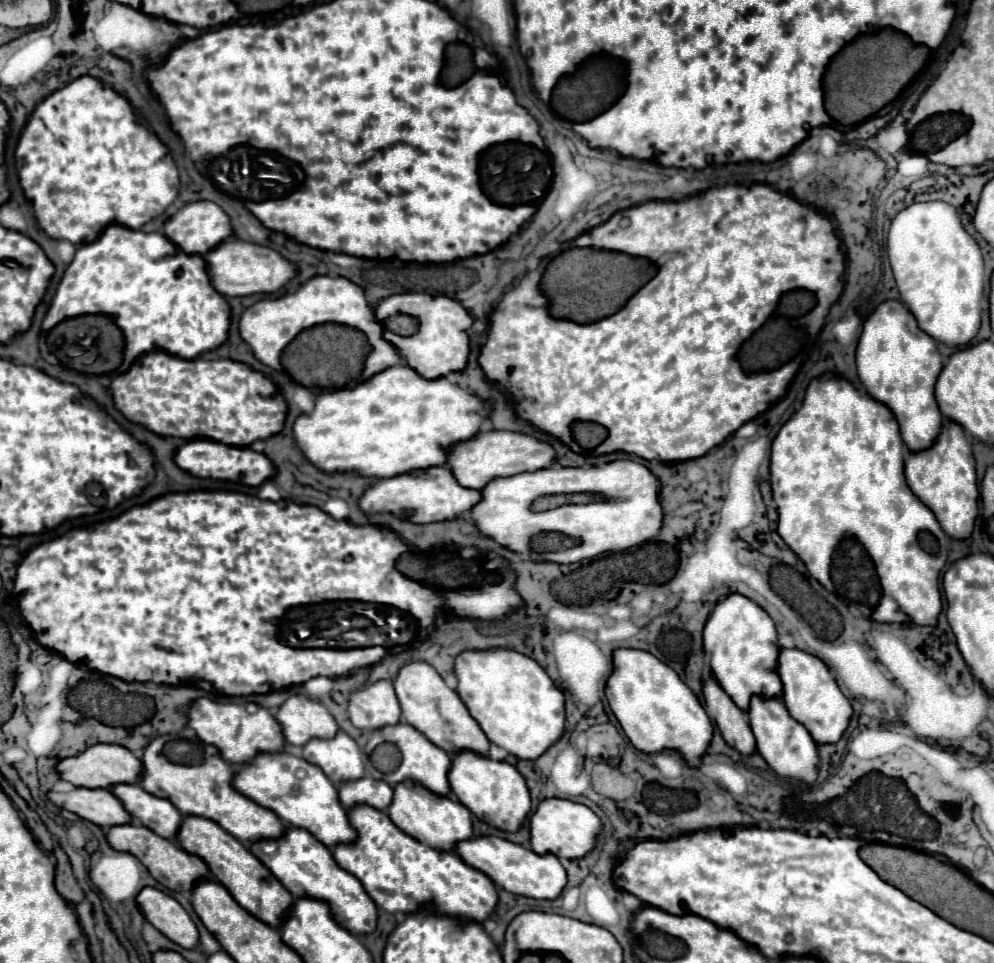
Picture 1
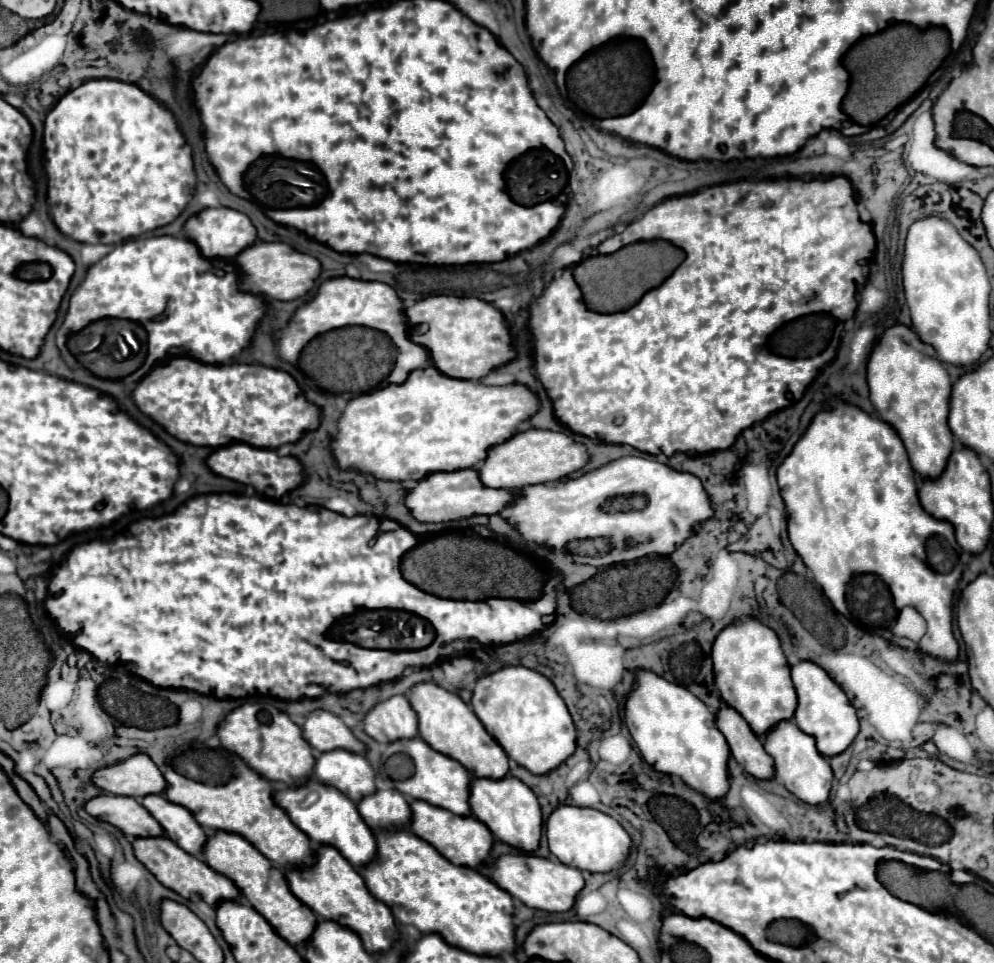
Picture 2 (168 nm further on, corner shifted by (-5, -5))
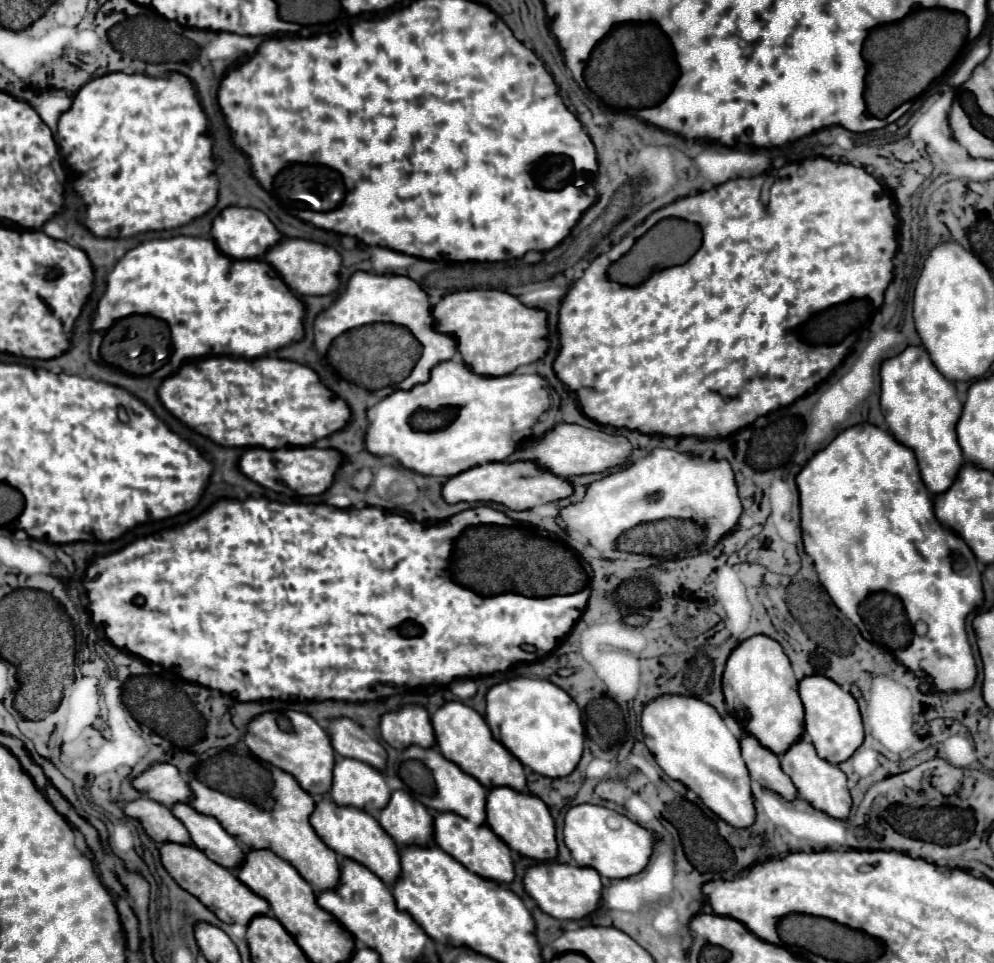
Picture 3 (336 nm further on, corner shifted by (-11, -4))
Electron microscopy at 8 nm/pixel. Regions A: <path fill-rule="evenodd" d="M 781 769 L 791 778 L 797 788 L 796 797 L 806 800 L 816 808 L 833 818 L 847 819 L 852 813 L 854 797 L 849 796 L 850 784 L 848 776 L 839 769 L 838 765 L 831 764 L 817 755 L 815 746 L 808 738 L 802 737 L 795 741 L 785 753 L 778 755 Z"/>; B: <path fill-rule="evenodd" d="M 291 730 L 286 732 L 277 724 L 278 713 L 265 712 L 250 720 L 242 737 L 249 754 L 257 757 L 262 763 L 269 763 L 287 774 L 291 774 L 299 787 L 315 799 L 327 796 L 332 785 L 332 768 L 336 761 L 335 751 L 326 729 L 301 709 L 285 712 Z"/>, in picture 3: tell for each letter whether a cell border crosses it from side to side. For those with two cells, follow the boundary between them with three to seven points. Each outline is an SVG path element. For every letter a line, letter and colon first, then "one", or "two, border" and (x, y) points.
A: one
B: one

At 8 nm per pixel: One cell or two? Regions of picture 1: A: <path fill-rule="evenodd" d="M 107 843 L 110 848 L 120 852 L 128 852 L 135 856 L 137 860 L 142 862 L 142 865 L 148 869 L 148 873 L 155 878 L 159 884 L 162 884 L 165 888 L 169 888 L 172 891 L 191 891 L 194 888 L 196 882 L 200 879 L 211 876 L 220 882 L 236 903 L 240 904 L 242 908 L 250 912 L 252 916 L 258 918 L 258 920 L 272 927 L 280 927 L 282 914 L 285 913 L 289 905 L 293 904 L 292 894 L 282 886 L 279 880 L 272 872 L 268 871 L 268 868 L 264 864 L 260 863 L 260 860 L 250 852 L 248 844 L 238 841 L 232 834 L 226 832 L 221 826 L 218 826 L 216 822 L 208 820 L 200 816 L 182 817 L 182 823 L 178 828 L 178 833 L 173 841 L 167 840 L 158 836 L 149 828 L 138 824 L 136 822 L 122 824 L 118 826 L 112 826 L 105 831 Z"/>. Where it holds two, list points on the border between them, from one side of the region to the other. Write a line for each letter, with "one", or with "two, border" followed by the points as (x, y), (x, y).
A: two, border (174, 840), (185, 851), (197, 855), (207, 867), (210, 875)

